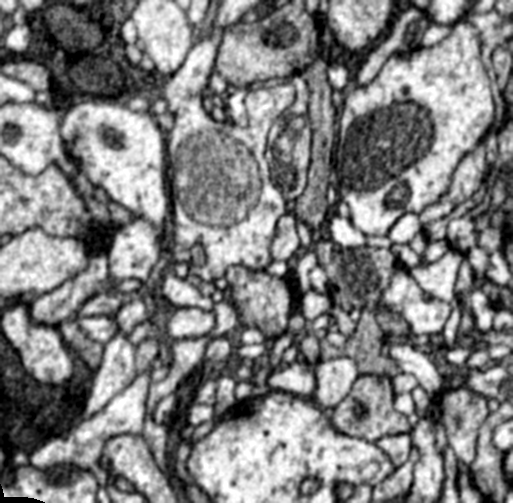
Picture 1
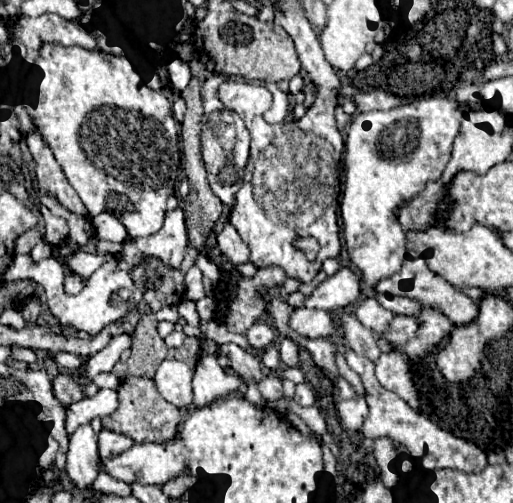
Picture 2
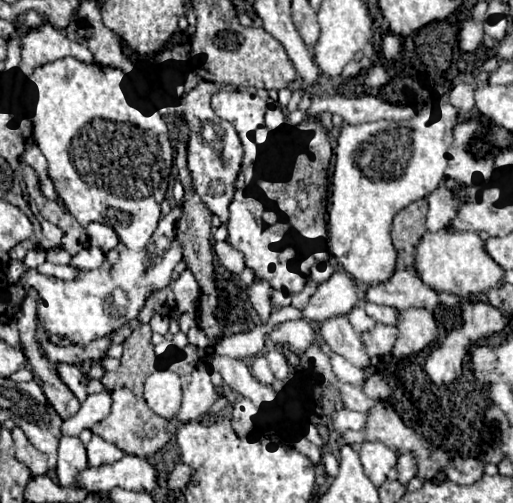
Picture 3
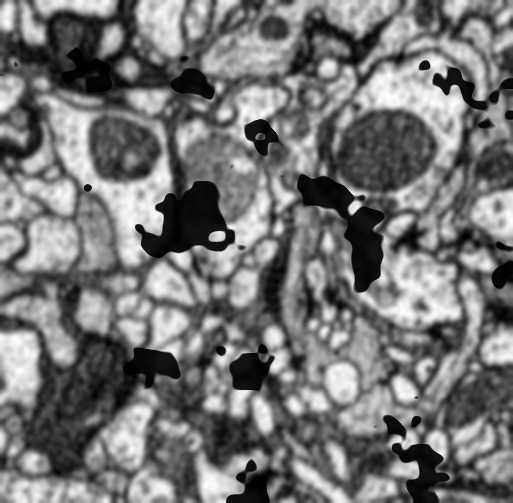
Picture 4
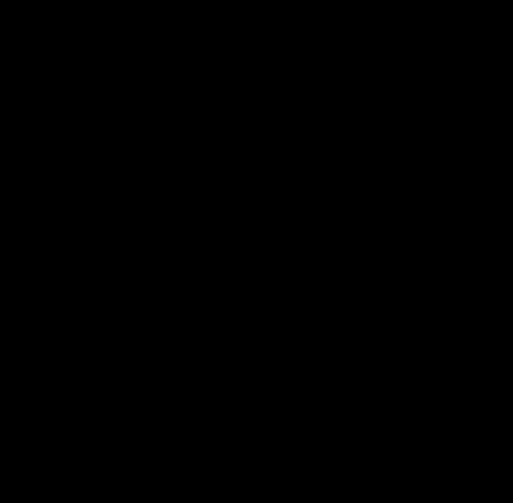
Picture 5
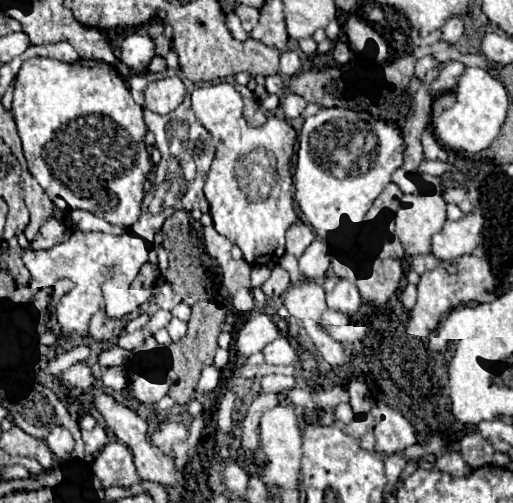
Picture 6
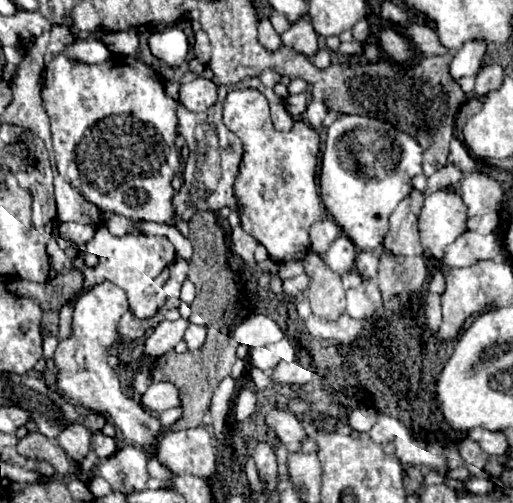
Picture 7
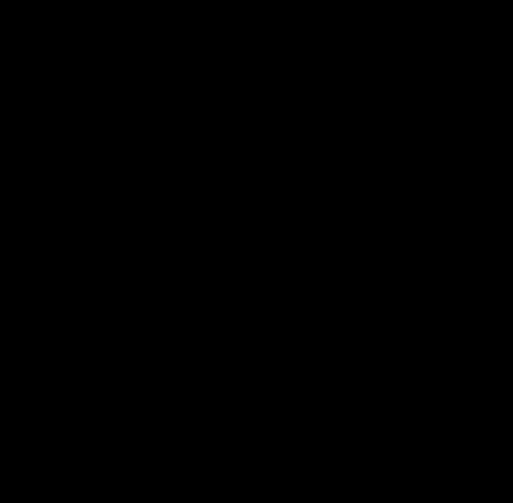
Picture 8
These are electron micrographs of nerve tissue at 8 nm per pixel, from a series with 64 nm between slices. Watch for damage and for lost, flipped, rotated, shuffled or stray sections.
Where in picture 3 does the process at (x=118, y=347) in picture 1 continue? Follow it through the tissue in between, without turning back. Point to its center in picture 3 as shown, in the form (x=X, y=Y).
(x=376, y=387)

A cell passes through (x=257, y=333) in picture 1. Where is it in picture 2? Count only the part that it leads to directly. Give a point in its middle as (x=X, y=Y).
(x=260, y=336)

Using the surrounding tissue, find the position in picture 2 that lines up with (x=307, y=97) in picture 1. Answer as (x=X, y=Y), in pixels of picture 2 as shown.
(x=205, y=97)

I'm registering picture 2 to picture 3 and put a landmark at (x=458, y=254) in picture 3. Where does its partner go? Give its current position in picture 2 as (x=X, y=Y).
(x=467, y=245)

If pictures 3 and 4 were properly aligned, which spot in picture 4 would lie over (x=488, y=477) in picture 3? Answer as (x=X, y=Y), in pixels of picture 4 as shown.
(x=15, y=468)

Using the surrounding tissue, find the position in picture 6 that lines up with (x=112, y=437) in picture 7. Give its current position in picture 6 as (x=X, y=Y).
(x=95, y=431)

